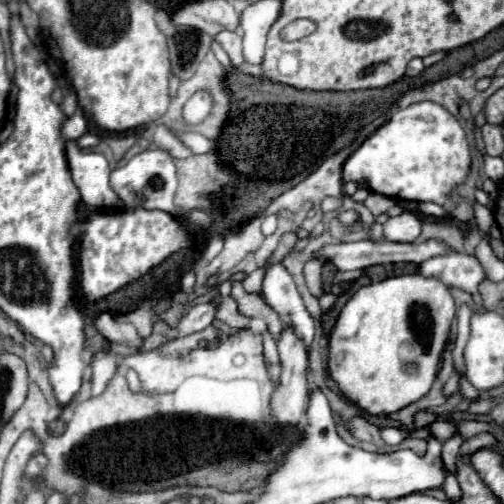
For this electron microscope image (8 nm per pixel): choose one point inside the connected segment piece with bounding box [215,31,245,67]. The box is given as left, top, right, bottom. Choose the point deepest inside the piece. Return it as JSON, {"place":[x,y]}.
{"place":[231,42]}

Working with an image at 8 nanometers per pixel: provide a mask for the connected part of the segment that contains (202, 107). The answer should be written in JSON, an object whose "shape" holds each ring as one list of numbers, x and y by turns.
{"shape":[[199,91,195,93,183,107,183,117,187,123,195,125,201,123,211,111,211,95,207,91]]}

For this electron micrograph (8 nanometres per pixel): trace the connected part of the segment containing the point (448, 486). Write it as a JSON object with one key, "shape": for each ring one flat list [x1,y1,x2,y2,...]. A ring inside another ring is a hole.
{"shape":[[449,471,445,473,445,483,443,483,443,491,445,491,445,495,449,497,451,495,451,499,461,491,461,487,459,487,459,481,457,481,457,477,455,475,451,475]]}

